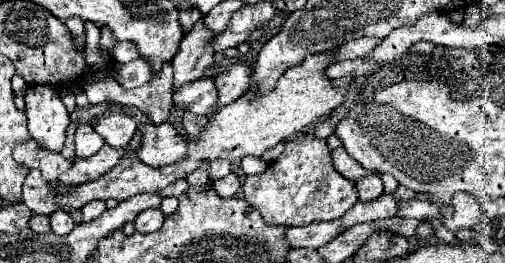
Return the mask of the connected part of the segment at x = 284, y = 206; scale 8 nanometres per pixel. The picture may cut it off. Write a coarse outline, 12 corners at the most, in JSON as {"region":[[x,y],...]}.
{"region":[[310,132],[288,140],[244,200],[272,226],[334,220],[354,182]]}

